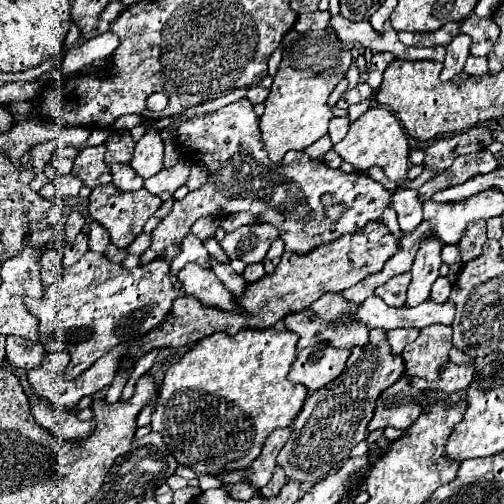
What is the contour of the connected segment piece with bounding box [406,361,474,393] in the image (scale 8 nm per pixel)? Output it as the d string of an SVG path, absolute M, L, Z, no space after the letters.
M448 361L444 367L440 367L440 381L426 381L420 377L406 377L406 379L420 391L440 389L446 393L456 393L470 385L472 373L474 373L474 365L456 365Z

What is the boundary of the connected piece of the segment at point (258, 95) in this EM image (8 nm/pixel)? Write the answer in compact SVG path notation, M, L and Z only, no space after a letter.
M250 87L248 89L248 99L254 103L254 105L258 105L258 103L264 103L266 101L266 97L268 97L268 89L266 87Z

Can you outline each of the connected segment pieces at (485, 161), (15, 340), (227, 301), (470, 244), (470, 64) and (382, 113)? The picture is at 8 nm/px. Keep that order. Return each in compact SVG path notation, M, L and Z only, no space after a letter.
M480 151L480 153L472 153L472 155L464 155L458 157L450 169L446 169L444 173L440 173L438 177L430 179L428 183L424 183L418 189L418 199L430 199L436 191L446 189L446 187L454 187L460 185L464 181L468 181L474 175L486 175L490 171L494 171L498 167L496 157L490 151Z
M8 337L6 339L6 361L16 369L36 369L42 359L46 357L46 349L42 343L28 343L22 337Z
M188 263L178 273L178 279L184 285L184 293L198 297L204 305L218 307L218 309L224 309L230 313L238 309L232 293L228 293L224 283L212 271L204 269L196 263Z
M474 221L466 227L458 247L460 247L460 259L462 263L468 263L468 261L474 261L476 257L480 257L482 253L482 247L484 243L488 241L486 237L486 221Z
M468 57L464 71L468 75L474 75L474 77L486 75L488 73L488 59L486 57Z
M376 105L370 107L358 121L354 121L348 129L348 135L344 141L334 145L334 151L348 163L354 165L354 169L368 169L372 165L382 167L382 171L388 175L390 181L406 179L408 171L408 137L400 121L394 113L390 113L386 107Z

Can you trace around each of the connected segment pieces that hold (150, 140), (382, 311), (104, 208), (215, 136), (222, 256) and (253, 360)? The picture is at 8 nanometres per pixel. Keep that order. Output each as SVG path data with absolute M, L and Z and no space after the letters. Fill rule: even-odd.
M146 123L150 129L148 133L136 143L136 151L132 157L132 169L148 179L156 173L160 173L160 169L164 169L164 145L160 139L158 129L154 129L150 123Z
M372 295L368 297L360 309L356 311L358 323L368 325L370 329L380 327L384 331L398 329L398 327L414 327L422 329L428 325L452 325L456 313L456 305L452 301L446 301L442 305L434 301L426 301L424 305L418 307L390 307L386 305L380 297Z
M112 183L104 187L94 187L90 197L88 197L88 213L94 221L98 221L108 233L110 233L110 243L114 243L120 249L126 249L140 233L144 223L156 213L156 209L162 205L162 199L148 193L146 189L138 189L136 193L122 193L118 191Z
M244 97L236 103L230 103L214 113L204 113L204 115L194 115L188 121L182 121L178 127L178 149L184 157L202 163L208 167L210 177L208 181L188 193L184 199L176 201L170 215L154 229L152 233L152 245L146 249L146 253L142 255L142 265L146 265L148 261L160 257L164 253L164 249L168 245L178 245L182 243L182 239L190 233L190 227L196 219L200 217L224 217L224 215L234 215L240 211L248 211L254 213L260 221L268 221L270 225L274 225L278 229L280 239L286 243L286 251L294 251L298 255L310 253L312 249L320 247L326 241L334 241L346 233L356 233L360 231L368 221L378 221L382 211L386 209L386 205L392 199L392 193L388 189L384 189L382 183L372 181L370 177L364 175L356 175L356 173L344 173L340 169L330 169L324 161L314 161L308 157L308 153L304 151L290 151L282 165L276 165L268 159L268 153L264 149L262 137L260 137L260 129L258 129L258 115L254 113L254 105ZM330 195L330 205L338 207L338 213L326 213L324 211L324 203L322 197Z
M214 237L206 239L206 241L204 241L204 245L206 245L206 249L208 249L210 257L214 257L214 259L218 259L218 261L222 261L222 263L228 263L228 257L226 257L226 253L222 251L220 243L218 243Z
M284 327L270 329L246 329L236 337L228 333L214 333L200 339L178 363L174 363L160 385L156 397L156 411L152 415L152 431L162 433L168 451L174 459L190 467L194 473L220 475L232 469L248 467L264 447L266 437L278 429L288 427L300 413L308 389L288 381L288 371L296 359L298 335Z

